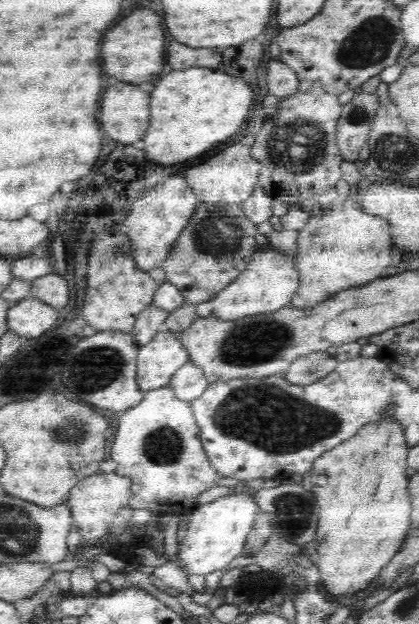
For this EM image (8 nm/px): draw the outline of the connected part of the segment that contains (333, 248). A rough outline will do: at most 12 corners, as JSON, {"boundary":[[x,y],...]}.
{"boundary":[[353,202],[312,216],[295,257],[291,306],[311,308],[379,278],[387,220]]}

